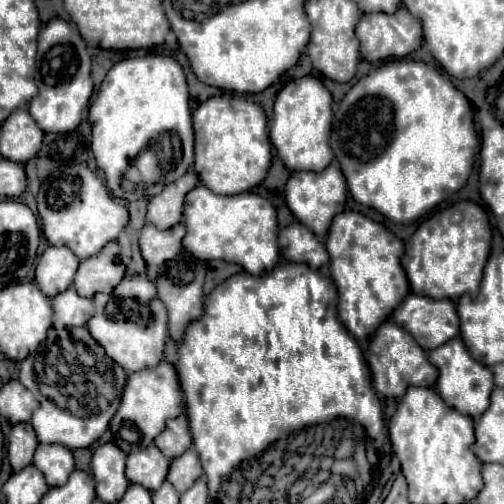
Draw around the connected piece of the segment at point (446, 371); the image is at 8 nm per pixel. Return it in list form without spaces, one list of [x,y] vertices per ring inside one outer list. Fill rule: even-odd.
[[[453,337],[439,349],[429,351],[429,361],[439,369],[439,381],[437,381],[437,391],[451,405],[463,415],[469,415],[473,419],[481,417],[481,413],[489,405],[489,393],[493,389],[493,373],[489,367],[477,363],[465,349],[461,337]]]

